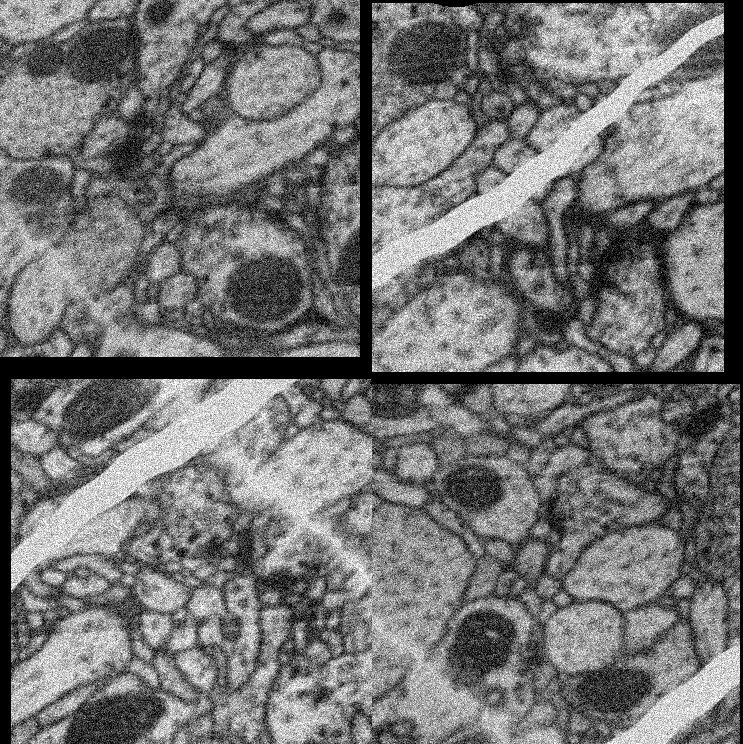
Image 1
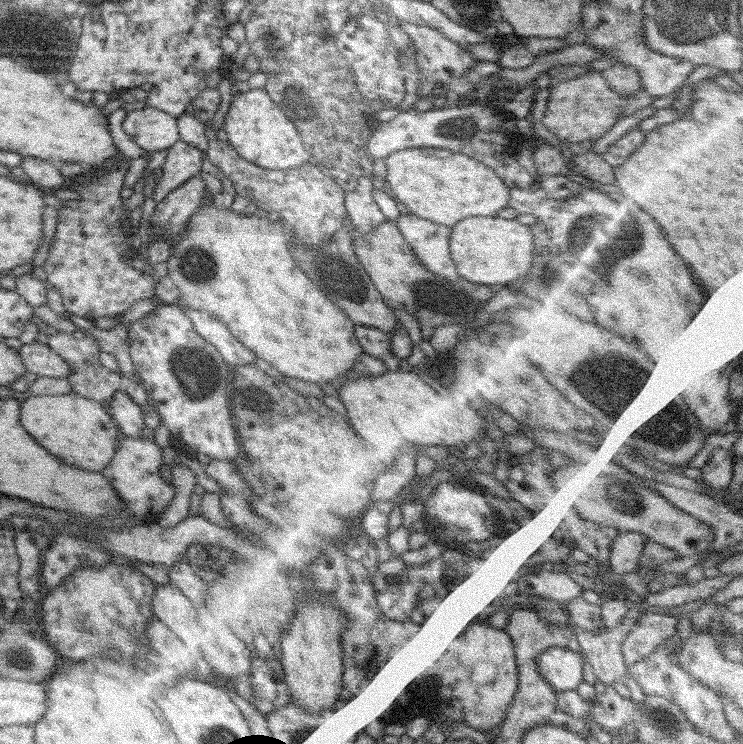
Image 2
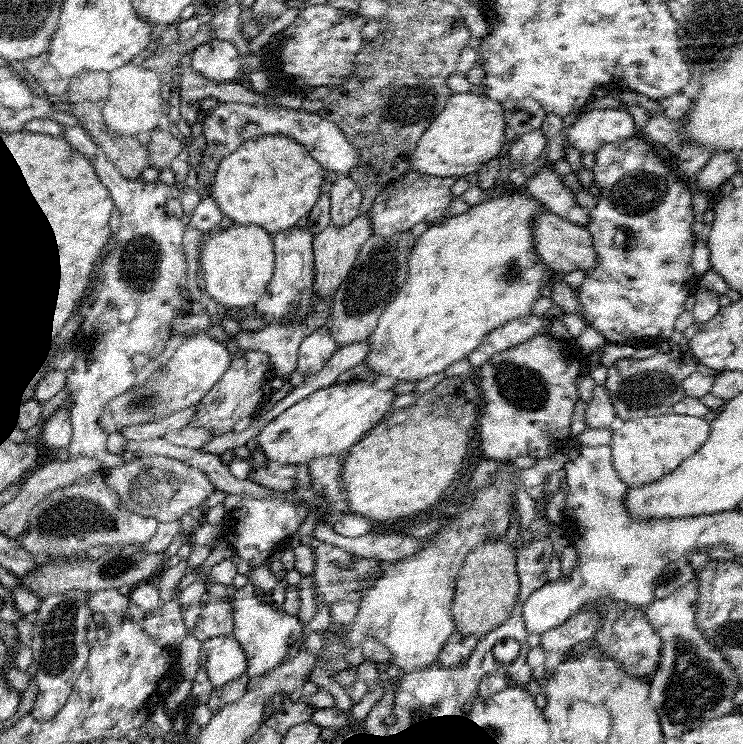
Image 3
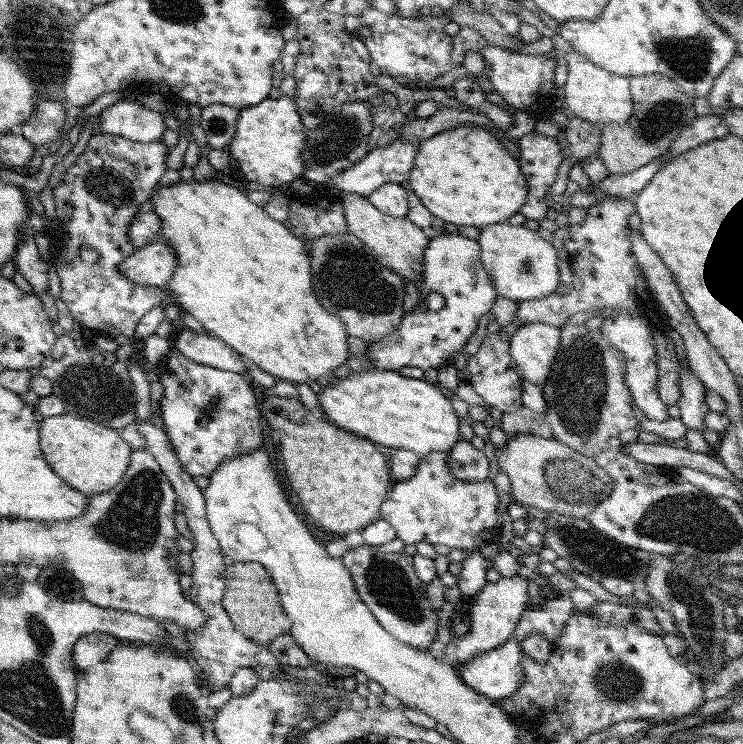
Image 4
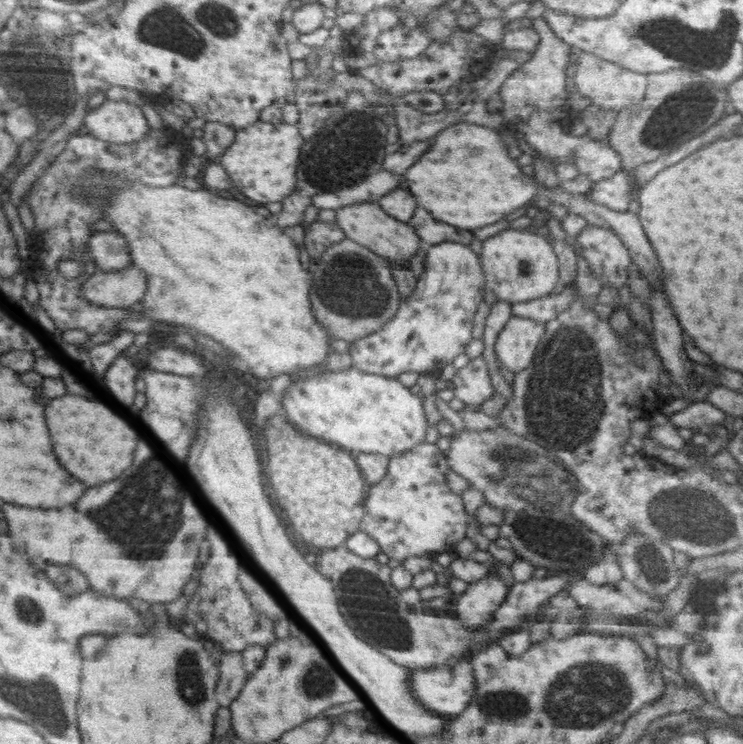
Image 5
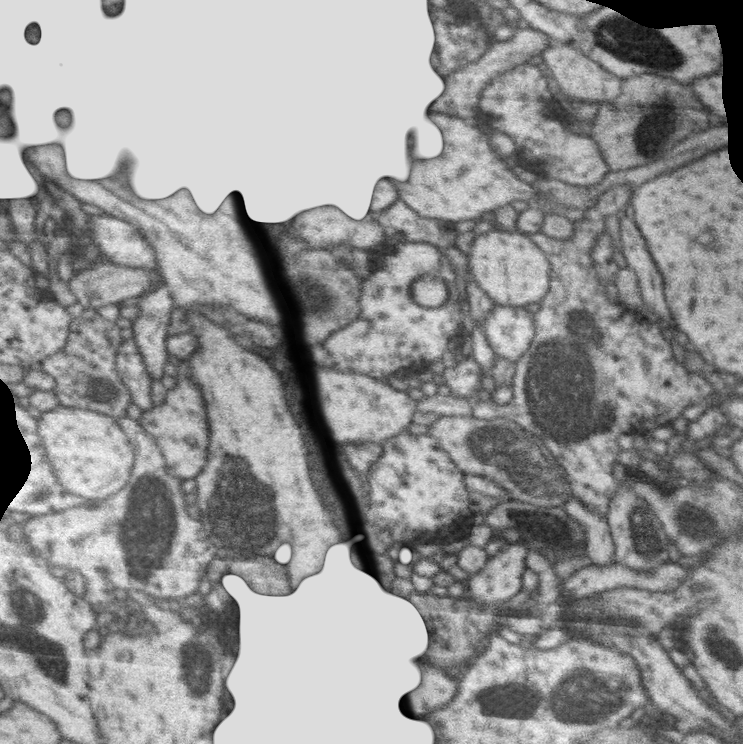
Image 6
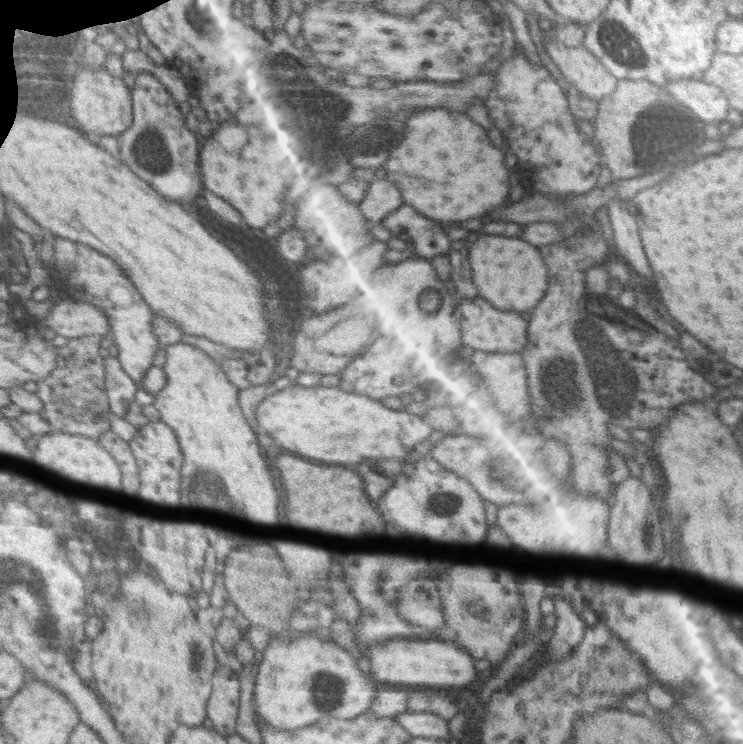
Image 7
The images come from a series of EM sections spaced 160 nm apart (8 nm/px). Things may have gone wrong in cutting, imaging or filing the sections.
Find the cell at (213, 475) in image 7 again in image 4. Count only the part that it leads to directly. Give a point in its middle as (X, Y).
(252, 521)

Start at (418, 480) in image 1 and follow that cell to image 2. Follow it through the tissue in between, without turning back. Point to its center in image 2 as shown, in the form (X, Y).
(614, 21)

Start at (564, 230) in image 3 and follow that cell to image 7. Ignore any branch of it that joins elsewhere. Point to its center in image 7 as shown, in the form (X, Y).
(70, 319)

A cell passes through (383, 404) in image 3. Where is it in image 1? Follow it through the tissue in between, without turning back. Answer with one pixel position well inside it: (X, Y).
(334, 461)

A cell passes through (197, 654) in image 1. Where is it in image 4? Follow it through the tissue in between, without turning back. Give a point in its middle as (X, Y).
(499, 674)

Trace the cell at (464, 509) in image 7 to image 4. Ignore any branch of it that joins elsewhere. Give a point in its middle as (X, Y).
(434, 508)

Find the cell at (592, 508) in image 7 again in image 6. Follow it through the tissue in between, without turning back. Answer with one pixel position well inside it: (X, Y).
(600, 548)

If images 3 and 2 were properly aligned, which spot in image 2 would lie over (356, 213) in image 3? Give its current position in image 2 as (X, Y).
(348, 205)

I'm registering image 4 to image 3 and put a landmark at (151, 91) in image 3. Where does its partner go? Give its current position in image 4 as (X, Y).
(585, 95)

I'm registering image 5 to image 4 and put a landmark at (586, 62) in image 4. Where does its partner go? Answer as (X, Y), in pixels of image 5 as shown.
(600, 61)

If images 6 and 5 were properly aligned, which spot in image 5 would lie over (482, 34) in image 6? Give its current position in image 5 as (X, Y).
(494, 40)

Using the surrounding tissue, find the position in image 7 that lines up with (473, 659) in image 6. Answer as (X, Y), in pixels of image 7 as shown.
(515, 635)

